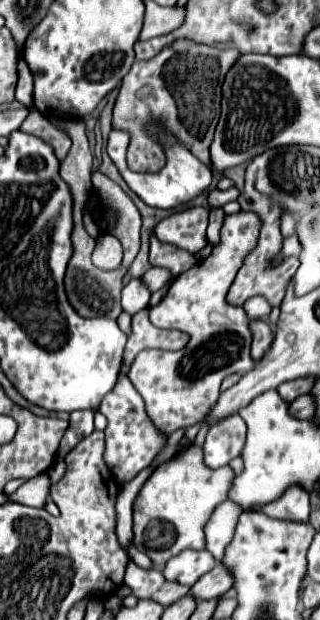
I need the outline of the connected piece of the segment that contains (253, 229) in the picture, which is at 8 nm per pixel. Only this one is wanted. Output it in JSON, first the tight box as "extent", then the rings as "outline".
{"extent":[128,212,260,436],"outline":[[[238,212],[226,216],[220,230],[220,244],[214,246],[212,254],[180,274],[168,296],[158,306],[148,308],[150,322],[156,328],[188,334],[188,344],[182,350],[142,350],[128,370],[128,378],[144,400],[146,416],[166,436],[178,428],[198,424],[216,404],[222,380],[234,372],[246,374],[254,366],[254,360],[250,358],[252,332],[248,328],[248,316],[244,308],[230,306],[226,294],[244,256],[256,246],[258,228],[260,220],[256,214]]]}

